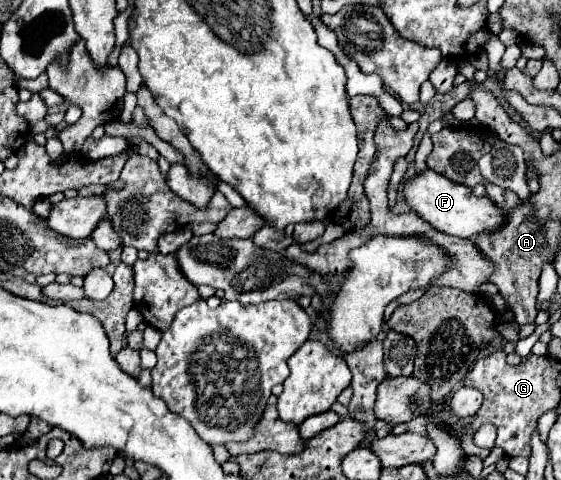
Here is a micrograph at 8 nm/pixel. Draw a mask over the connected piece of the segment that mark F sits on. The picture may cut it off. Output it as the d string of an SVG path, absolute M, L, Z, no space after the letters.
M426 170L418 176L414 176L404 186L404 196L408 206L420 214L428 224L432 224L436 230L446 232L456 238L476 238L478 234L488 234L500 228L500 224L506 224L506 212L500 210L488 196L474 196L468 186L456 184L446 180L446 176L440 176L438 172Z

